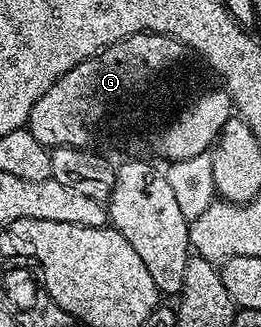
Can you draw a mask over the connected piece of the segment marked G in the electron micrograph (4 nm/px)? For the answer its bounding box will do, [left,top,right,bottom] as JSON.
[27,33,231,163]

